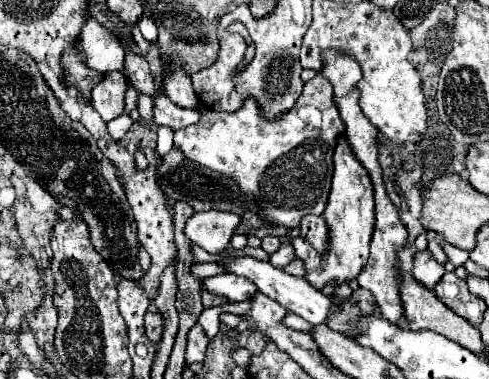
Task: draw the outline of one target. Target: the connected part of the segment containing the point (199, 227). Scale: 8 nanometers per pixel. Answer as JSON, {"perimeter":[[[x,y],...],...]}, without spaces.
{"perimeter":[[[207,211],[195,213],[187,219],[185,235],[191,243],[203,247],[209,253],[221,253],[239,225],[239,215],[223,213],[223,211]]]}

